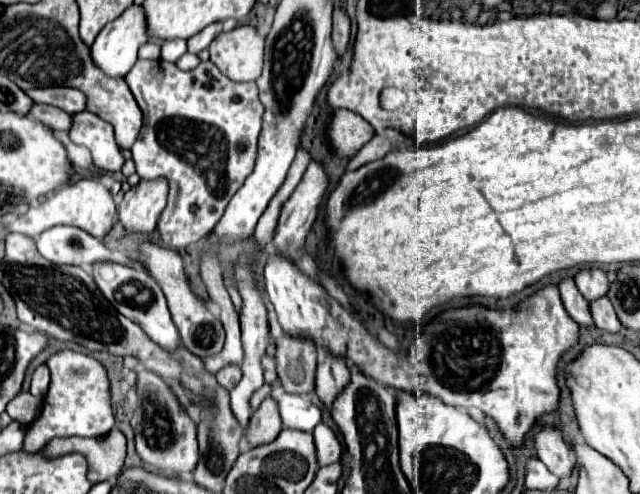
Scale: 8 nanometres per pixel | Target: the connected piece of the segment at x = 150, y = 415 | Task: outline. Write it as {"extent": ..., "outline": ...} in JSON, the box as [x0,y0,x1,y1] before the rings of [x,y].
{"extent":[131,370,199,476],"outline":[[[139,370],[135,394],[139,402],[131,418],[131,426],[135,432],[137,454],[141,456],[141,460],[157,470],[167,470],[167,474],[185,476],[193,472],[199,460],[197,426],[189,418],[187,410],[183,410],[179,402],[175,402],[175,394],[171,394],[171,388],[167,386],[167,382],[153,372]]]}

